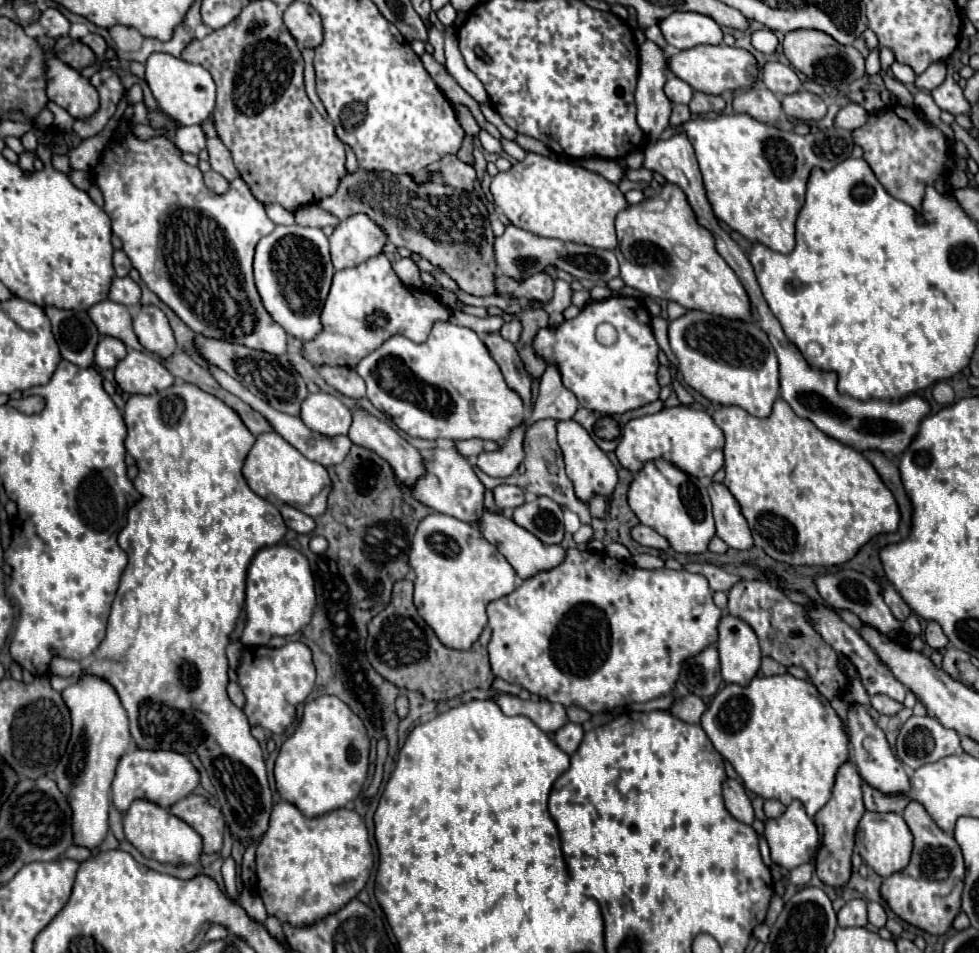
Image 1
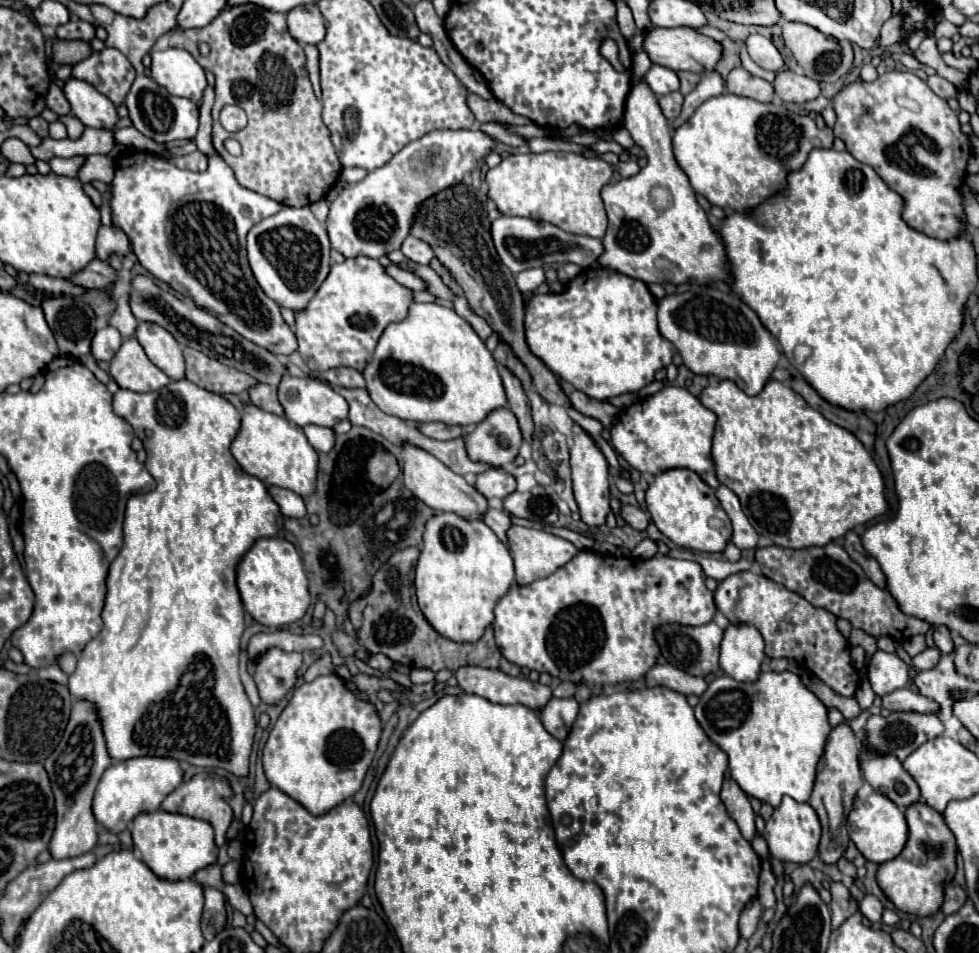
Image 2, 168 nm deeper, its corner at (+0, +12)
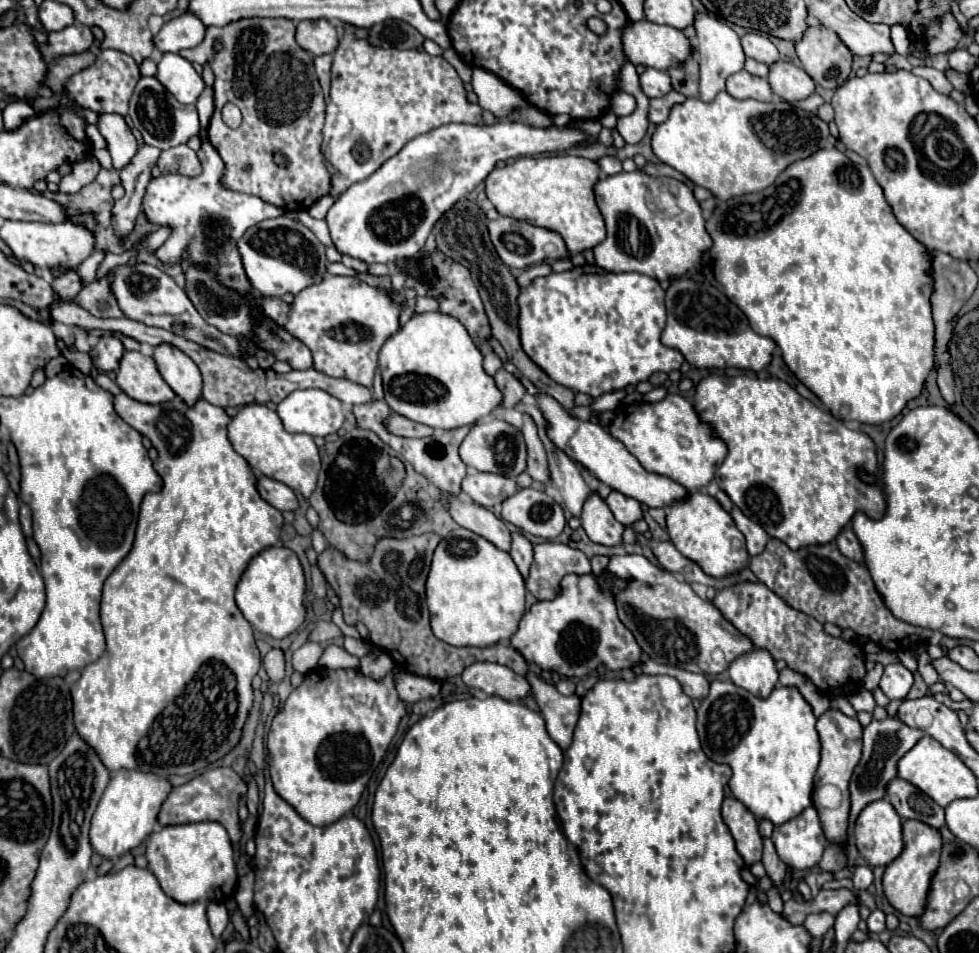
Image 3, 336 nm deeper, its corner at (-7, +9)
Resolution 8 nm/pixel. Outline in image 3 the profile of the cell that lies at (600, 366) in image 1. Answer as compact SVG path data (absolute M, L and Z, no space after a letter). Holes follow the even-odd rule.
M584 264L568 272L550 272L548 276L534 278L526 288L520 288L516 304L520 310L518 328L524 352L554 382L560 382L574 392L598 398L606 392L622 390L628 384L644 382L654 372L678 370L684 362L684 356L678 350L660 342L666 324L664 290L650 276L638 272L612 274L596 264Z

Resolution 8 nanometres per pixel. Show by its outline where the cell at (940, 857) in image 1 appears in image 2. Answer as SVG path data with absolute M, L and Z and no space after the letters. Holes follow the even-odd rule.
M923 801L907 807L905 819L909 825L909 841L899 857L879 865L877 883L899 911L929 917L935 915L945 899L945 885L953 883L957 871L957 845L941 813Z

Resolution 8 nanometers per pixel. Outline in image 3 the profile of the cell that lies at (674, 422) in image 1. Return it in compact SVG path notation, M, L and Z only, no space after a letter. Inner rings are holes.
M668 394L664 400L654 404L640 402L620 406L610 422L610 434L620 438L620 442L632 450L648 472L664 474L680 482L690 492L708 486L708 482L714 478L714 470L728 454L724 442L712 436L710 426L700 422L696 410L692 410L692 404L680 394Z

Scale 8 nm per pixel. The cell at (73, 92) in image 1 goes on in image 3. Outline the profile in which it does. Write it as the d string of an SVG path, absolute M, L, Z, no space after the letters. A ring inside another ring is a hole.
M102 114L98 122L98 130L108 142L114 168L122 170L124 166L128 166L138 152L138 142L132 136L130 128L126 126L124 118L120 118L118 114Z

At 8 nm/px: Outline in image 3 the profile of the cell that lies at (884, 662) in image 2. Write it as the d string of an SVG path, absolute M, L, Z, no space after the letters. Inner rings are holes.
M896 662L896 664L888 664L884 668L880 688L890 700L904 700L912 682L914 682L912 672Z

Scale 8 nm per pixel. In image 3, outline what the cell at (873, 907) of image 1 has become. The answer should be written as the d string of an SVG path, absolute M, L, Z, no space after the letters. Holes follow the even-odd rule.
M874 910L866 922L868 922L868 932L872 932L872 934L880 934L882 930L886 930L884 912L882 910Z

